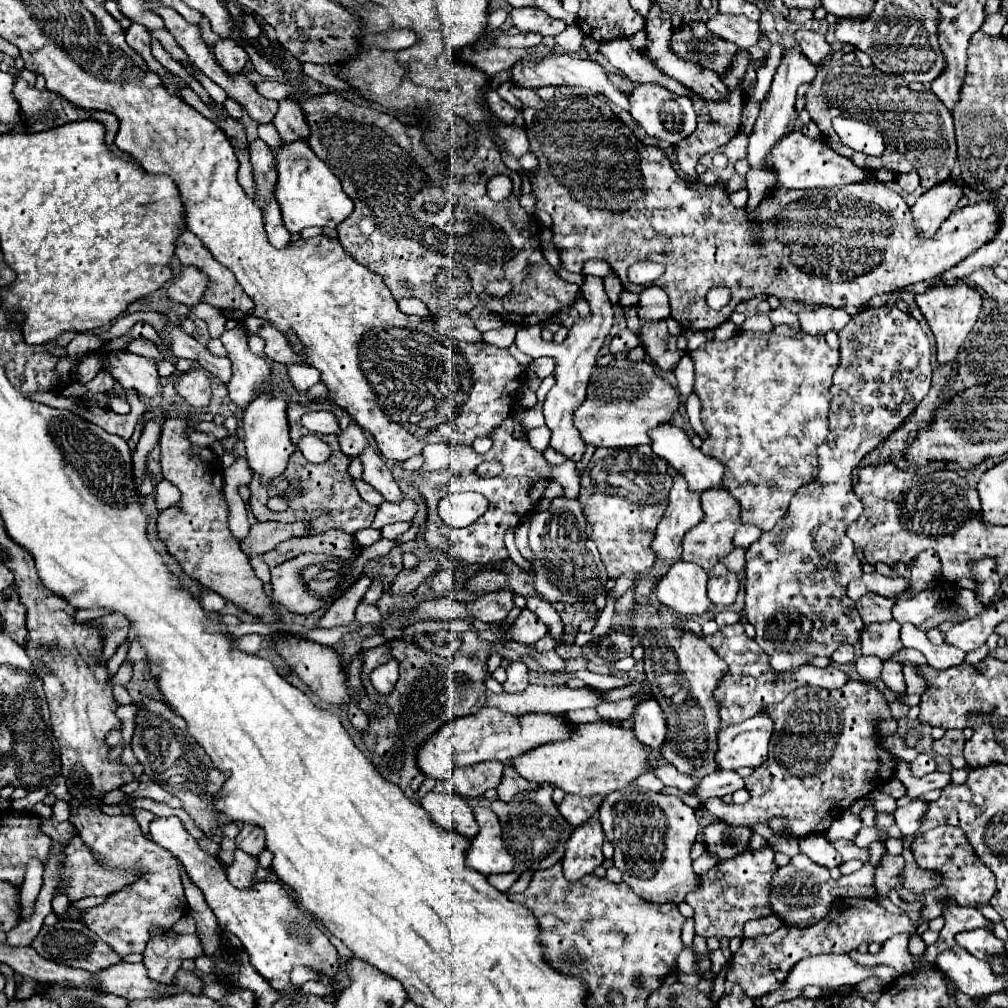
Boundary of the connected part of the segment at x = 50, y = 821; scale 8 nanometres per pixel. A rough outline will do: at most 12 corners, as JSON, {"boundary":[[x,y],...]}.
{"boundary":[[44,818],[40,828],[52,840],[70,842],[72,824]]}

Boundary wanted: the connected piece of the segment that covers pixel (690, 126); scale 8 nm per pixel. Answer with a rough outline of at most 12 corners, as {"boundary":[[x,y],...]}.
{"boundary":[[654,84],[630,94],[630,114],[648,136],[688,138],[696,114],[686,96]]}

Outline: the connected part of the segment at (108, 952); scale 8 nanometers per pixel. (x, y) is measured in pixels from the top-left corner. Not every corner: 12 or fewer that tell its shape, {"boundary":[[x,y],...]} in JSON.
{"boundary":[[84,922],[42,926],[46,960],[100,972],[122,962]]}

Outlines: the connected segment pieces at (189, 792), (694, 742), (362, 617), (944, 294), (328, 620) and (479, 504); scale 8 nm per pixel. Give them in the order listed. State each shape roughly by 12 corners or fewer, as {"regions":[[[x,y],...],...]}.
{"regions":[[[136,702],[132,750],[144,776],[218,834],[212,768],[164,702]],[[630,610],[652,696],[668,720],[662,758],[716,770],[724,660],[660,616]],[[360,604],[356,620],[362,624],[380,624],[376,606]],[[964,280],[916,294],[938,362],[956,358],[982,296]],[[362,574],[320,618],[320,628],[350,624],[372,578]],[[476,492],[448,494],[440,518],[454,528],[472,524],[488,500]]]}

